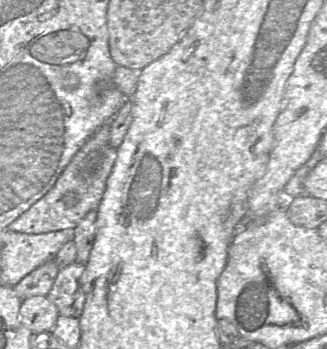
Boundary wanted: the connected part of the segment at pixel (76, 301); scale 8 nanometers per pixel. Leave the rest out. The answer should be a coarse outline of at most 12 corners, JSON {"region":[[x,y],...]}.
{"region":[[84,267],[58,271],[46,297],[59,315],[81,316]]}

